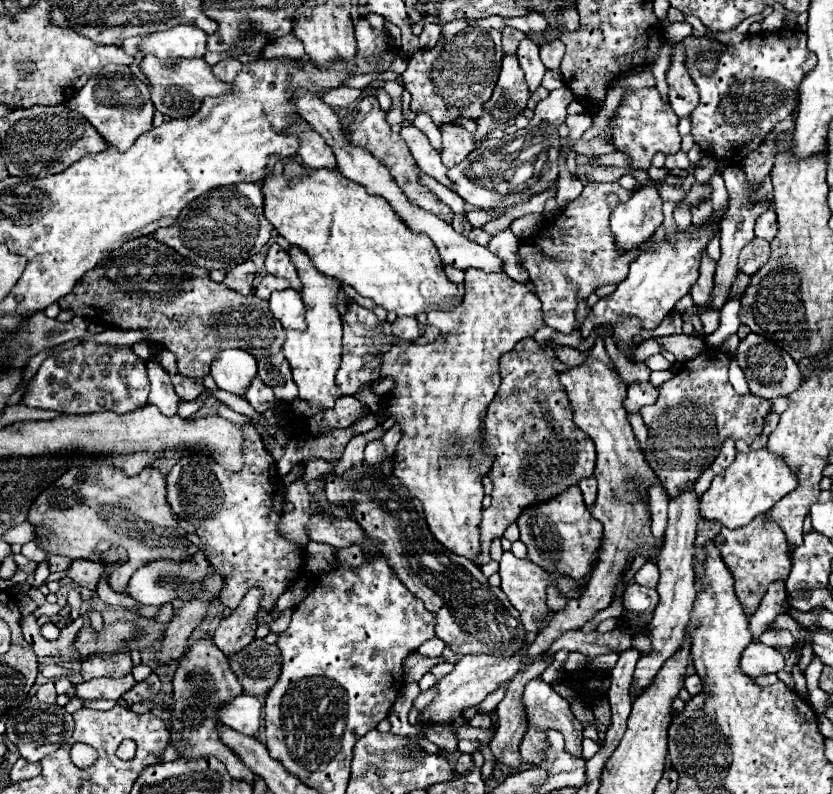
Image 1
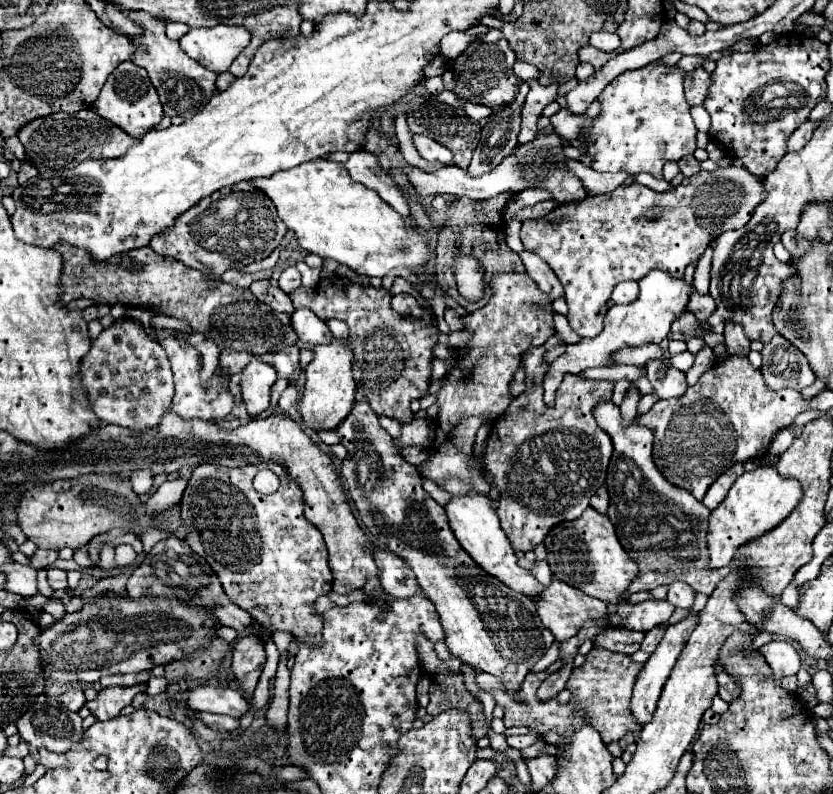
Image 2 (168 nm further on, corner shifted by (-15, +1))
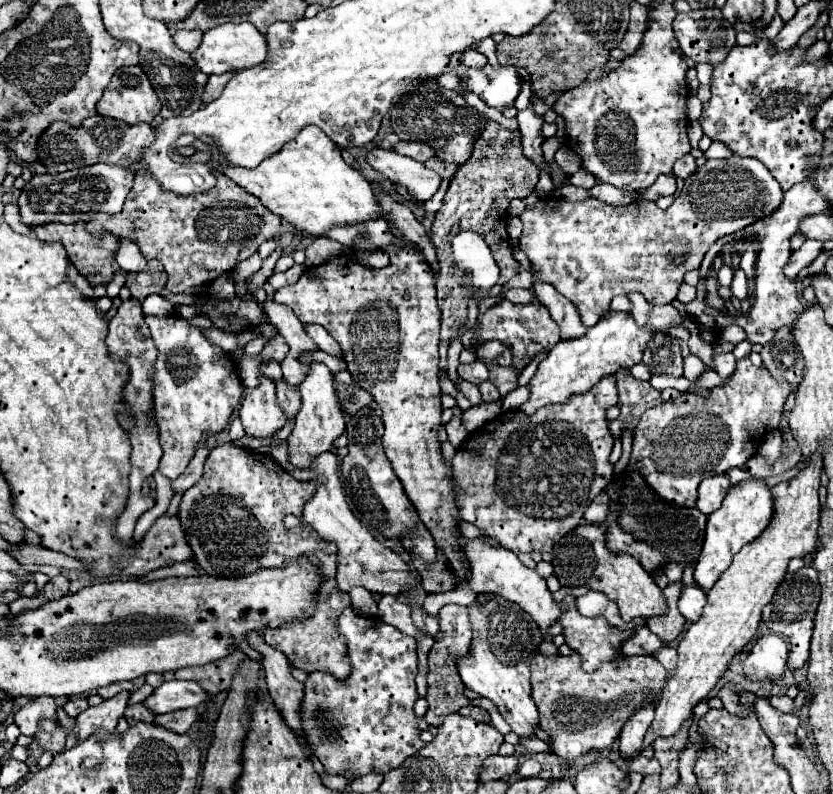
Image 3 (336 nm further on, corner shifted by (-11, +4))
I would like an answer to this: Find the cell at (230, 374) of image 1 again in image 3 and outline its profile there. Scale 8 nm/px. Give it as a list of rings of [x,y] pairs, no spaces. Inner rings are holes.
[[[261,376],[261,384],[245,396],[239,418],[245,432],[253,438],[269,438],[285,426],[287,418],[277,404],[275,384],[269,378]]]

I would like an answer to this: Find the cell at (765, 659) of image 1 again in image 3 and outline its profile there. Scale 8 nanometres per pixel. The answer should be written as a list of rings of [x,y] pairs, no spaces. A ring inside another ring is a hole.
[[[777,634],[761,636],[745,660],[745,676],[749,680],[777,680],[785,672],[787,644]]]

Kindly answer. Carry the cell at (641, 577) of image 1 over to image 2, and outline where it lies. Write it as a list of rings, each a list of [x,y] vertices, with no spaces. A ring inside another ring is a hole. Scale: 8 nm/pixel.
[[[675,581],[675,583],[667,585],[667,601],[673,603],[675,607],[683,607],[683,609],[691,607],[693,597],[695,597],[695,591],[691,589],[691,585],[687,585],[683,581]]]

